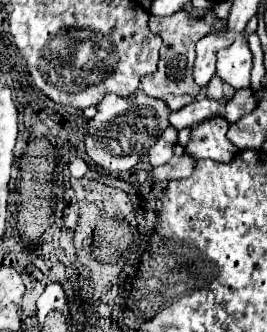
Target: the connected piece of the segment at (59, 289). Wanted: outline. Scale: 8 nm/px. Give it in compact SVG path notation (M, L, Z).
M52 283L44 289L44 293L38 297L38 311L68 311L68 301L66 301L66 293L64 287L58 283Z

